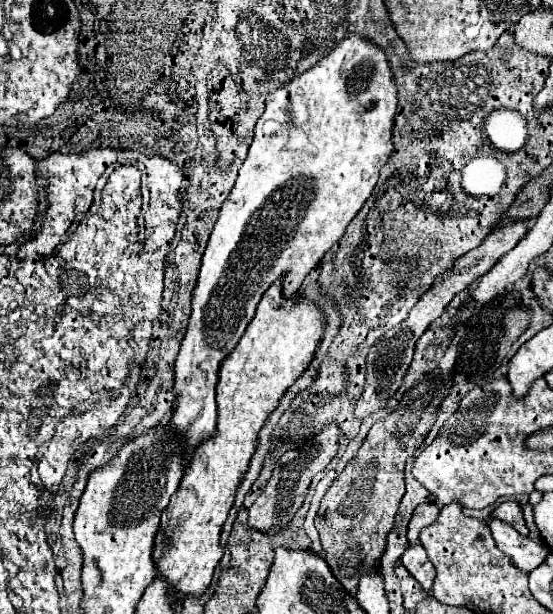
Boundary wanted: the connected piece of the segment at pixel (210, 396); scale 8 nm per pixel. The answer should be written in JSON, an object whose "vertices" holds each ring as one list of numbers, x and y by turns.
{"vertices":[[346,36,316,66,266,98,266,110,256,124,248,156,208,238,192,290,192,314,174,362,172,390,176,394,176,408,170,426,172,432,182,436,184,470,196,446,216,434,216,378,220,362,236,348,264,292,280,280,284,298,294,296,310,270,342,238,346,226,376,186,378,172,392,152,392,124,398,104,392,72,384,56,384,50,364,42,360,36]]}

